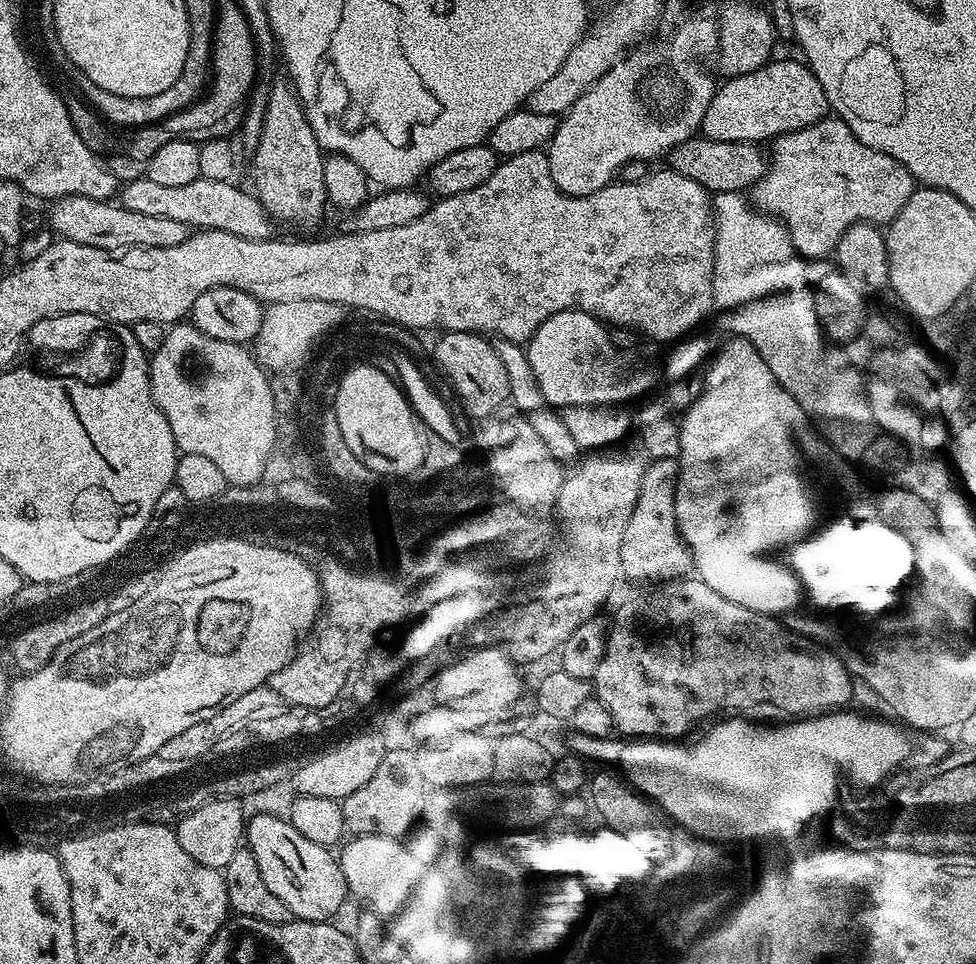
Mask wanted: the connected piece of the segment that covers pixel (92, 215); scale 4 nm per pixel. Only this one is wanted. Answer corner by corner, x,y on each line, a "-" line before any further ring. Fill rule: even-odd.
58,196
51,201
46,216
49,229
61,240
78,242
82,246
104,248
117,253
126,248
165,248
186,242
190,229
182,222
171,218
158,218
151,214
137,214
126,210
119,203
95,200
85,196

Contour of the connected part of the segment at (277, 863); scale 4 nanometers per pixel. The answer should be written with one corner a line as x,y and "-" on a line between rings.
257,811
256,817
249,819
246,824
246,847
251,850
254,856
254,862
258,864
258,870
262,876
262,882
266,882
266,886
270,886
270,891
277,896
282,898
282,902
286,902
286,906
292,911
293,917
298,920
310,920
310,921
327,921
332,918
332,915
339,910
344,904
344,896
346,897
346,885
344,883
344,875
340,870
340,865
337,859
332,856
327,847
318,842
310,842
310,838
302,838
302,834
298,834
298,830
294,830
294,826
288,821
283,815
273,815
271,812

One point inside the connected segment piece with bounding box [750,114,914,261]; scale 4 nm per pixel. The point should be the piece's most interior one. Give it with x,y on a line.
820,180

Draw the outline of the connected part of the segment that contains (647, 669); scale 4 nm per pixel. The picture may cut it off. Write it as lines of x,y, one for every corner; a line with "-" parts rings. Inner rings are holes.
699,578
674,579
661,583
653,592
624,604
616,612
616,617
611,617
608,630
608,645
606,654
599,664
594,677
594,696
601,700
606,710
612,712
612,722
617,733
625,732
628,738
680,738
680,735
691,726
695,720
703,716
712,716
715,712
720,714
752,714
765,704
772,712
781,712
784,718
803,717
805,714
827,714
833,710
840,710
844,704
854,696
854,677
839,656
829,652
827,648
819,645
814,640
793,632
787,624
770,616
763,616
760,612
746,610
746,606
738,606
738,602
730,602
730,598
722,598
718,590
710,590

